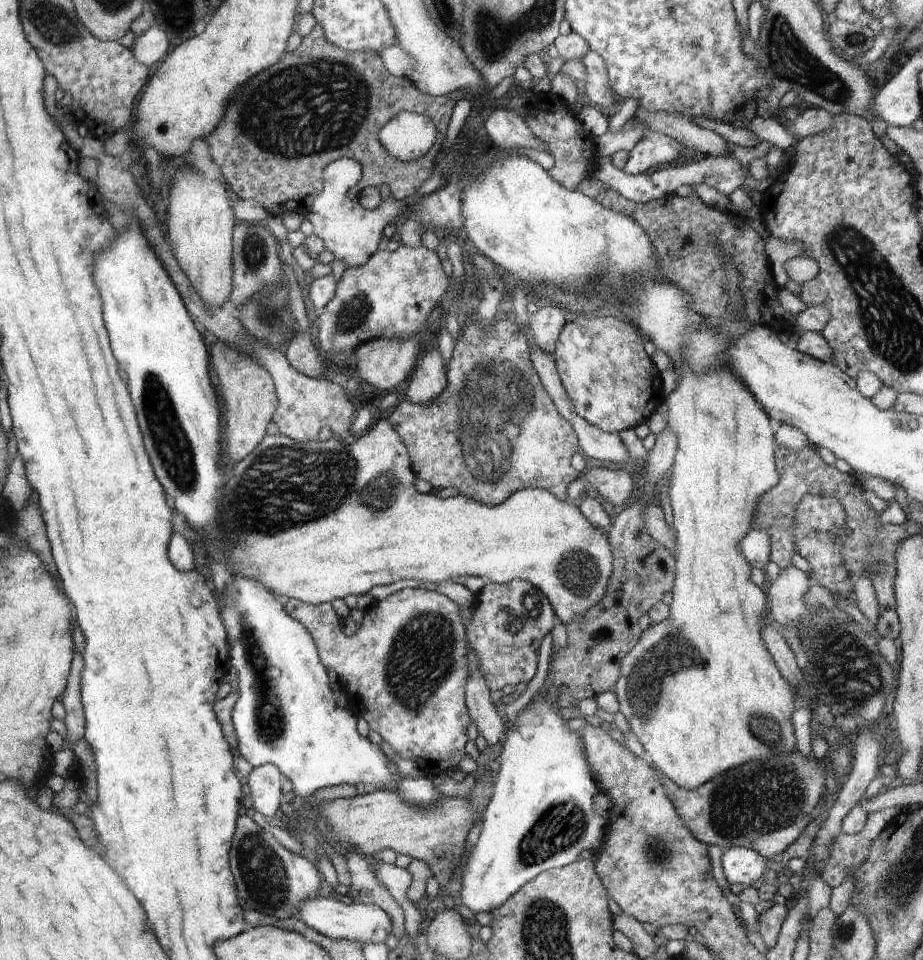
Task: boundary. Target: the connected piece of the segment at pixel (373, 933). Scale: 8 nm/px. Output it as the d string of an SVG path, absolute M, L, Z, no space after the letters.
M330 893L306 898L296 914L298 914L297 918L304 924L331 939L346 939L362 944L368 944L368 942L372 942L372 944L384 942L386 944L388 936L392 933L392 920L380 906L372 903L346 905L333 898Z

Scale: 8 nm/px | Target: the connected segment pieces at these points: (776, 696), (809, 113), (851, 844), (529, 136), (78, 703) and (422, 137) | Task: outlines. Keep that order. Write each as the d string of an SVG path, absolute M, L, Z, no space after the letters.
M686 362L678 364L678 372L682 376L678 376L678 384L676 390L665 396L666 408L668 408L667 424L672 430L672 434L678 440L678 450L674 457L674 464L667 477L668 496L670 496L670 504L672 506L672 514L674 522L674 536L676 536L676 548L674 548L674 560L676 563L676 578L672 587L672 603L670 604L670 616L658 624L652 624L648 630L641 633L638 644L624 656L621 662L621 669L618 680L614 685L613 691L616 694L620 712L624 714L624 718L628 720L632 733L642 744L645 752L650 756L650 761L656 764L656 768L666 776L672 779L679 787L686 790L694 790L700 788L702 784L710 782L712 778L716 778L718 774L728 772L730 768L738 768L744 766L748 762L756 762L756 760L769 760L776 754L788 754L792 750L796 750L796 738L794 737L794 724L792 723L792 713L800 706L795 696L794 689L780 674L776 662L766 644L762 642L762 624L769 620L769 608L767 602L766 591L754 584L751 581L750 564L746 562L746 558L740 554L740 540L744 536L748 536L754 529L754 512L756 512L756 504L758 500L772 490L774 486L778 486L780 476L775 468L774 453L777 443L775 442L775 431L770 424L771 418L764 412L764 408L756 402L756 398L752 396L752 392L736 378L736 374L726 368L724 364L716 364L714 368L702 374L696 374L690 370L690 366Z
M809 107L801 112L795 122L785 121L783 123L787 132L798 139L817 132L824 132L824 130L830 130L832 124L834 124L834 114L832 112Z
M900 806L884 808L882 812L872 812L867 816L866 826L854 836L836 834L836 840L830 842L830 856L822 868L822 880L835 888L841 886L848 875L854 876L862 866L880 832L890 826L903 810Z
M504 106L494 108L489 118L484 121L483 134L488 136L488 143L506 150L534 148L546 152L542 140L538 140L518 114L506 110Z
M74 651L74 658L71 664L68 684L63 692L62 704L66 711L64 724L66 724L66 740L64 747L69 747L71 743L82 740L85 737L85 718L82 706L82 694L80 682L82 682L82 670L84 670L84 660L82 654Z
M402 110L382 127L379 139L394 158L414 162L430 152L436 135L431 118Z

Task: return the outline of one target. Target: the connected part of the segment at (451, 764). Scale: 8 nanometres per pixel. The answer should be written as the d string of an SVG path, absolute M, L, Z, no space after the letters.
M405 588L396 593L393 593L383 600L375 600L373 606L363 613L363 621L359 624L358 630L353 636L346 636L344 633L343 625L344 620L341 619L330 603L322 603L320 606L312 606L312 604L304 604L300 600L294 598L286 598L286 596L280 596L282 608L286 610L288 616L292 616L294 620L298 620L312 636L314 644L316 644L316 650L318 650L318 656L322 660L322 664L330 670L334 670L338 674L339 682L343 692L348 695L348 711L352 713L357 719L364 718L368 722L369 730L378 732L381 738L386 740L390 744L390 748L400 756L400 758L406 758L406 760L412 760L418 768L425 773L434 777L435 775L446 773L451 769L458 769L458 764L466 756L466 742L468 738L466 731L468 726L472 724L468 707L466 706L466 682L468 682L468 660L466 660L466 652L468 652L467 634L465 630L465 618L460 613L460 608L455 602L452 602L448 596L438 591L430 591L424 588Z

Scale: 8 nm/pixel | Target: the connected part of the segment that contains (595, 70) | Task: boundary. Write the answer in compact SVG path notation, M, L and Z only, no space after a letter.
M589 48L582 64L586 68L587 76L582 100L600 109L607 117L614 116L618 111L620 99L609 86L604 61L594 50Z

